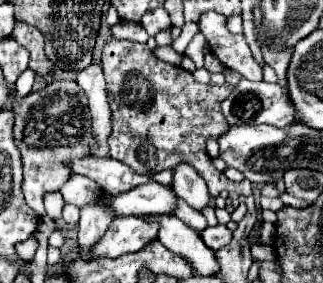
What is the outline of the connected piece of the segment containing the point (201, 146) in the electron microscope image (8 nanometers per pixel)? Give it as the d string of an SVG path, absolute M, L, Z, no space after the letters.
M110 40L102 50L102 70L112 108L112 134L108 142L110 156L114 160L120 160L134 172L148 176L186 162L206 180L212 198L218 198L220 192L236 192L242 196L252 194L248 180L230 182L214 168L206 152L208 138L218 140L218 134L230 130L230 124L222 116L220 104L230 96L234 86L200 84L184 68L158 60L146 44L136 42Z

